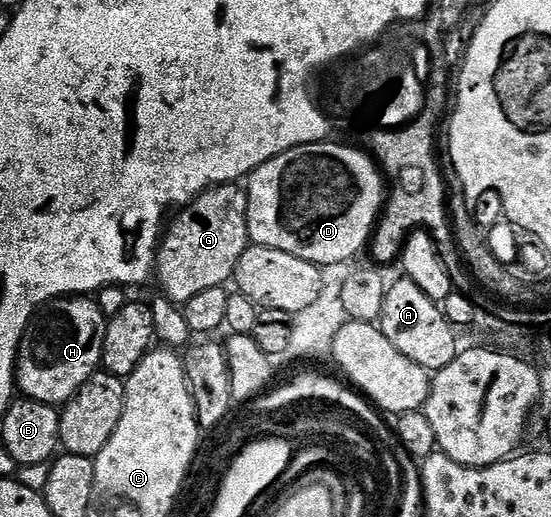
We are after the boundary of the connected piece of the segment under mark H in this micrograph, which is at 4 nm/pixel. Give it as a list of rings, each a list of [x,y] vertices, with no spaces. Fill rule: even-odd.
[[[90,296],[59,298],[49,303],[22,339],[16,367],[17,389],[21,393],[23,390],[31,402],[46,402],[55,408],[69,402],[93,374],[99,373],[107,321]]]

